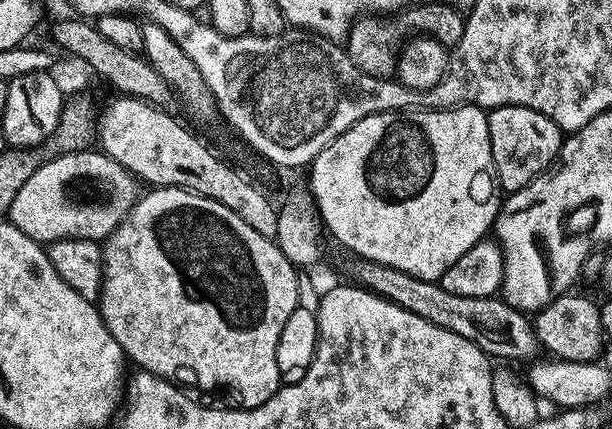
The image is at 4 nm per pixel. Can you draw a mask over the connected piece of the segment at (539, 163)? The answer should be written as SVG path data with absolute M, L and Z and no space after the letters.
M495 107L488 112L491 133L491 157L496 182L512 193L523 189L531 180L554 166L560 156L563 132L543 113L526 107Z

